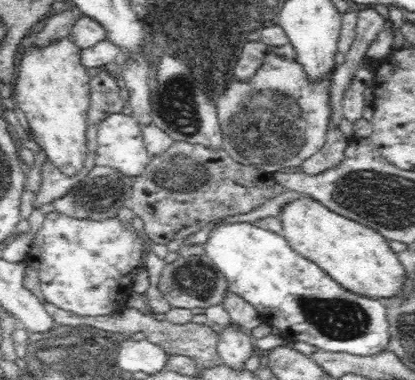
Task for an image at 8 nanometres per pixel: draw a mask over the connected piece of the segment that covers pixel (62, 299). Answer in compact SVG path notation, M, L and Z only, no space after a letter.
M54 211L50 214L46 214L44 218L44 223L37 232L36 236L31 242L30 250L27 252L24 263L26 266L32 267L32 269L38 271L38 278L40 279L40 289L44 294L44 299L48 302L54 304L62 310L69 310L78 314L80 316L104 316L104 315L114 315L120 310L126 308L125 302L130 296L133 288L133 280L140 271L145 270L144 263L142 263L142 238L134 231L134 227L131 224L126 224L120 221L118 218L113 217L110 219L103 219L102 221L89 220L89 219L79 219L78 217L70 217L66 214Z

